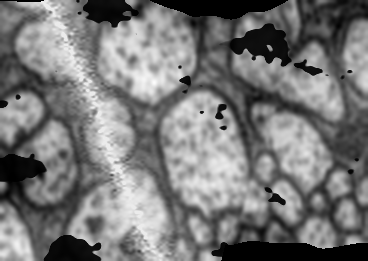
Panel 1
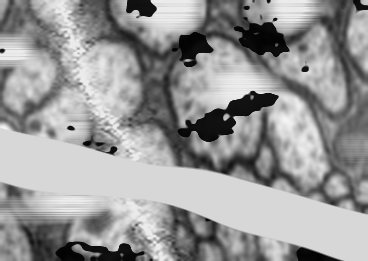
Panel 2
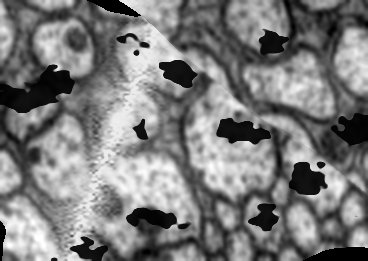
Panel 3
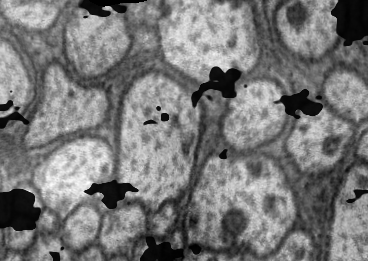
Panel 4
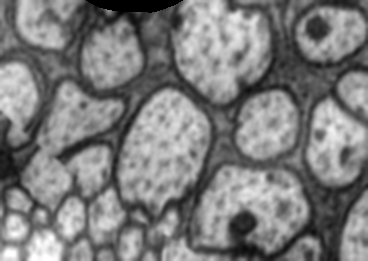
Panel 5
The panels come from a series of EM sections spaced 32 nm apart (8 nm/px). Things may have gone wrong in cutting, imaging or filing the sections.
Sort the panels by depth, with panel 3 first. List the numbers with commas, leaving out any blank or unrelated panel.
3, 2, 1, 5, 4

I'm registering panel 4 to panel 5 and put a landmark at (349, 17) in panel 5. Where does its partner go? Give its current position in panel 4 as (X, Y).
(328, 2)

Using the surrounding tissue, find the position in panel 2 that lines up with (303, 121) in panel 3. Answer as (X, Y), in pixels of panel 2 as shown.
(316, 112)

